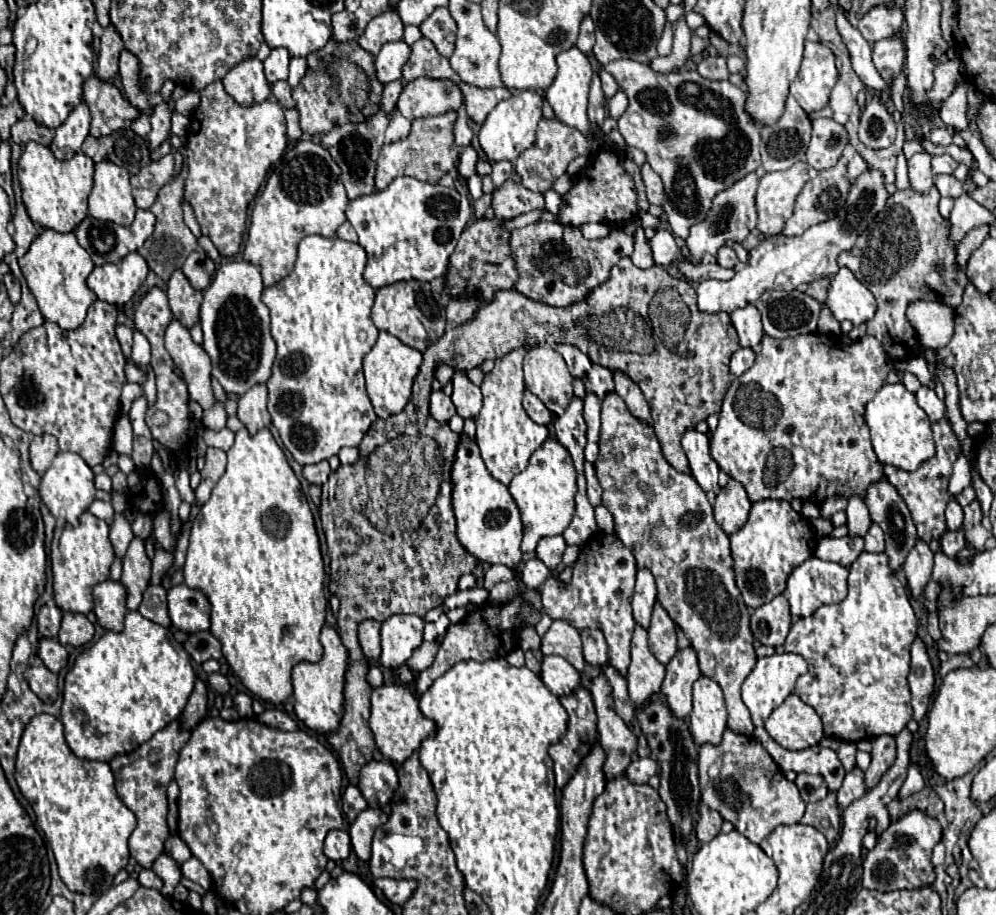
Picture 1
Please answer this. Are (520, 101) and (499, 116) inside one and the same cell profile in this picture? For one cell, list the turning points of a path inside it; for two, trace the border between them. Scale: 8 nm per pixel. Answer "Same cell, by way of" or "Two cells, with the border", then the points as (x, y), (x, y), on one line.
Same cell, by way of (507, 105)

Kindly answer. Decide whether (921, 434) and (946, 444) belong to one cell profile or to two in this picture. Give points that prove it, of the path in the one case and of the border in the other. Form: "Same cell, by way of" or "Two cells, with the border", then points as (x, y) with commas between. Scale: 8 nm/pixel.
Two cells, with the border (884, 465), (895, 466), (895, 468), (905, 472), (915, 472), (915, 470), (921, 467), (923, 462), (931, 460), (936, 452), (932, 423)

